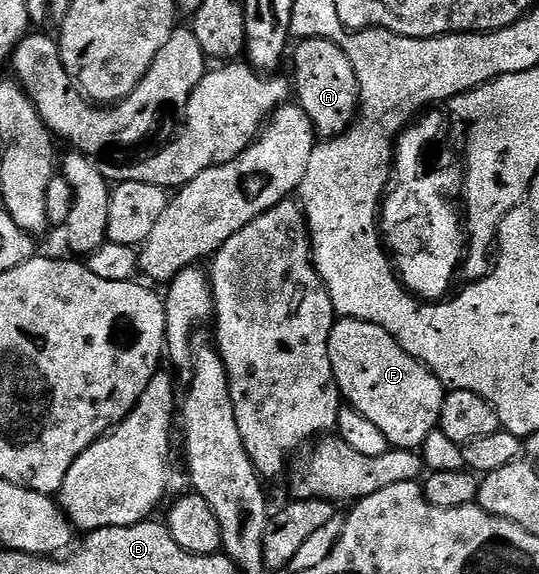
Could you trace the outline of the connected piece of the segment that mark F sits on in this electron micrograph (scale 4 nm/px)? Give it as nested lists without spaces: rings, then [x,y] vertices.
[[[337,318],[330,333],[328,352],[336,383],[340,386],[341,396],[346,400],[347,406],[369,419],[386,436],[389,448],[416,451],[424,444],[426,437],[439,428],[446,394],[444,384],[438,381],[438,377],[427,365],[417,361],[410,353],[406,353],[402,345],[398,345],[398,341],[394,341],[394,337],[386,333],[386,329],[370,325],[366,321]]]

